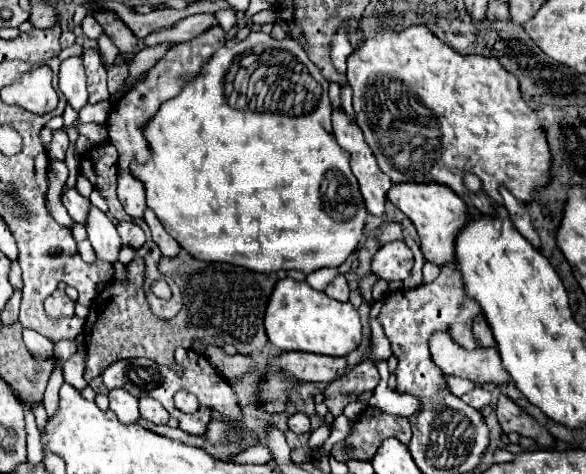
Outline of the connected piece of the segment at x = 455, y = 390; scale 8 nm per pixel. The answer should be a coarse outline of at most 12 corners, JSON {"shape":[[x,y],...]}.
{"shape":[[445,376],[453,396],[463,396],[475,388],[471,380]]}

